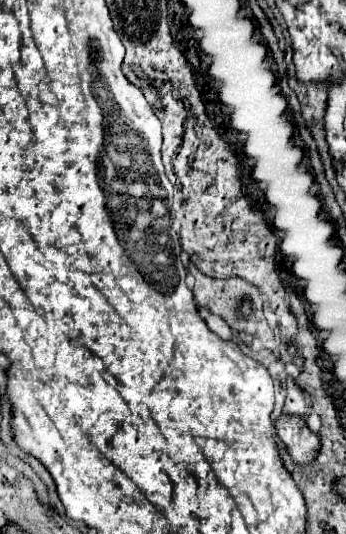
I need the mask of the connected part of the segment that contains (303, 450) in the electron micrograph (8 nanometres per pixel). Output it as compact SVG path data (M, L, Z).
M279 417L277 423L277 435L285 443L287 453L291 455L293 463L297 465L309 465L315 461L319 451L319 437L313 435L307 427L307 423L299 417Z

